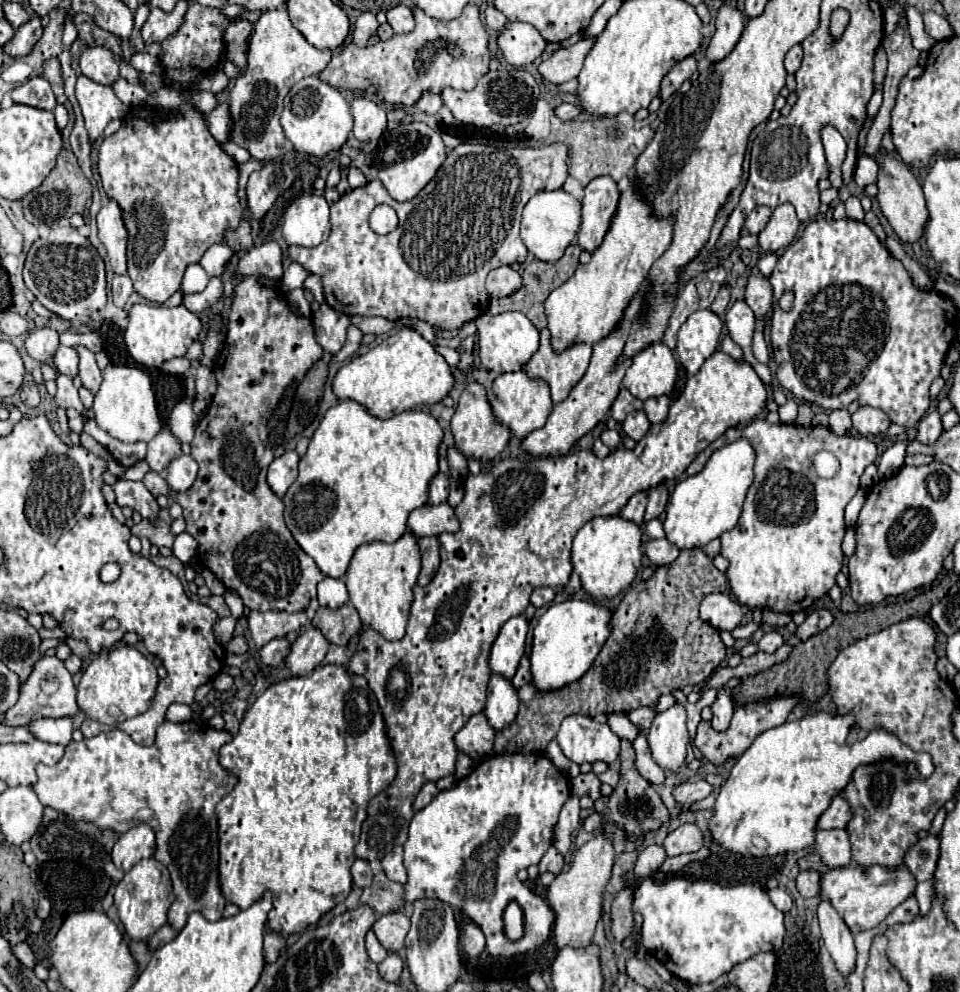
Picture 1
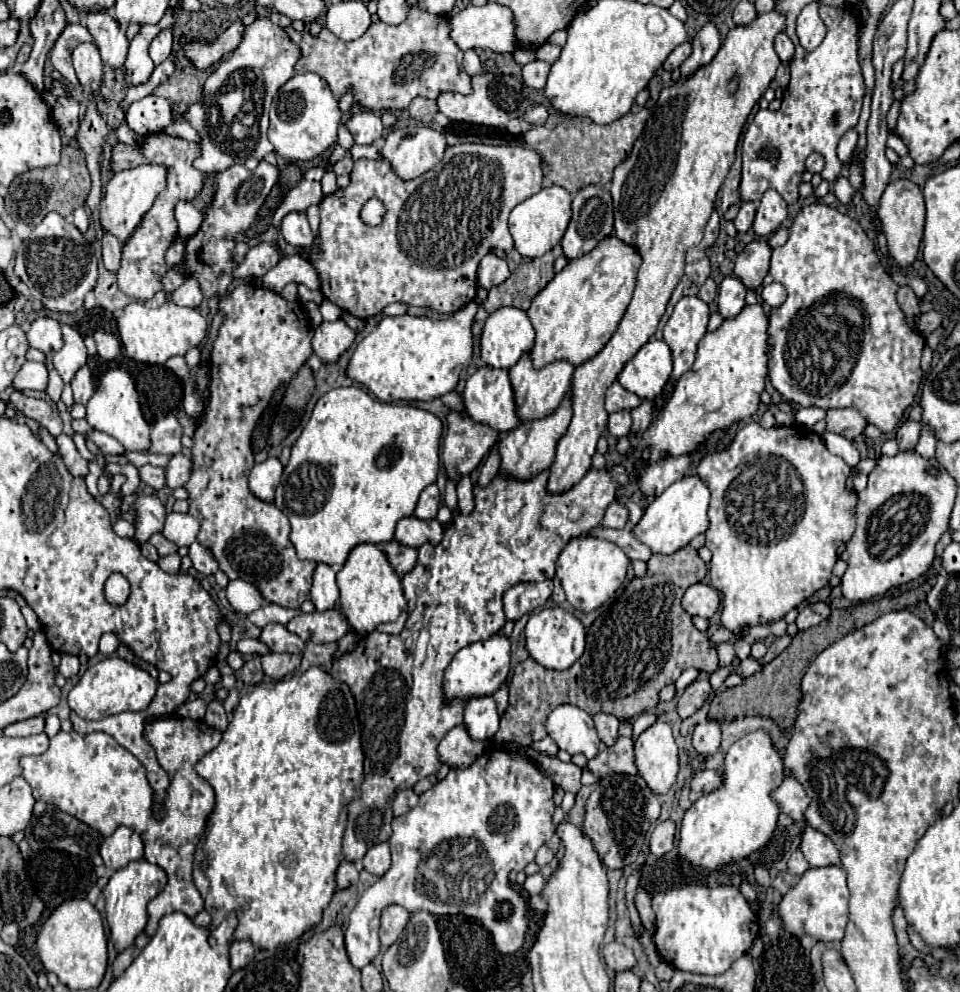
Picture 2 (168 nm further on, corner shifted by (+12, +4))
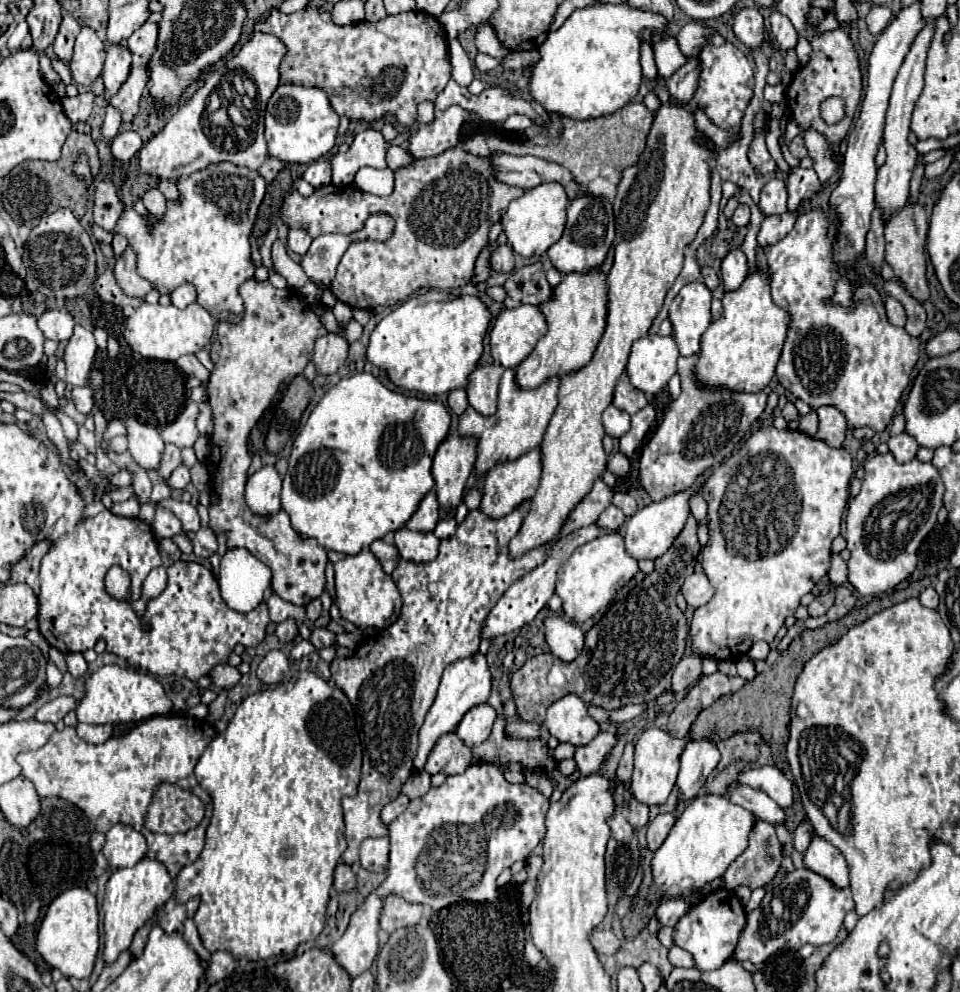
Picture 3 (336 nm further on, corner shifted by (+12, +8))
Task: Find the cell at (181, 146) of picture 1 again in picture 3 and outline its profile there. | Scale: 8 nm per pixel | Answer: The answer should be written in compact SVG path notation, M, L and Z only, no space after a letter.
M130 245L126 247L126 251L116 259L114 265L114 277L118 287L128 295L128 297L138 297L144 299L144 295L152 289L150 281L142 279L136 271L136 253L134 249L130 249Z

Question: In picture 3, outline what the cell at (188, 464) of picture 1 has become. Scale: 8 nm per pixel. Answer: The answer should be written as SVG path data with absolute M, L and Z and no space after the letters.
M178 465L178 469L174 469L174 473L170 475L170 479L166 481L170 487L174 489L184 489L190 483L190 473L186 465Z

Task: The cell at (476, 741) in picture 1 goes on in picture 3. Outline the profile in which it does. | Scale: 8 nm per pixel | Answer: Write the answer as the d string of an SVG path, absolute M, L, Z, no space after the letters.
M452 731L452 733L444 733L436 741L424 769L430 775L436 775L436 773L456 775L466 771L470 763L472 763L472 749Z

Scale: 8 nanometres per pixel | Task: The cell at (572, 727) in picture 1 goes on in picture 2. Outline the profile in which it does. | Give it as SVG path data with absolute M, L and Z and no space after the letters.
M558 705L546 721L548 735L570 755L582 753L588 759L600 749L600 739L592 717L576 705Z

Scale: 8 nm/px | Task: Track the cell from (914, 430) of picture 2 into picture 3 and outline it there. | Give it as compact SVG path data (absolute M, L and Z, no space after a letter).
M906 431L900 433L900 435L894 435L888 439L888 447L890 447L890 453L900 461L900 463L906 463L910 459L916 457L916 451L918 451L918 443L914 441L914 437L910 437Z

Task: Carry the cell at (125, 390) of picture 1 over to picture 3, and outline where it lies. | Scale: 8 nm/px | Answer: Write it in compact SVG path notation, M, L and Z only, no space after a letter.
M124 413L118 417L122 425L126 427L126 437L128 437L128 451L132 453L134 461L144 467L146 471L156 469L164 451L164 443L154 427L148 427L140 423L134 415Z

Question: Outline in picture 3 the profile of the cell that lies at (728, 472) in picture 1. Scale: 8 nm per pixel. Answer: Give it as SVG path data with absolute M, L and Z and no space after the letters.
M688 487L684 491L678 491L674 495L664 497L662 501L652 501L646 507L638 509L624 531L624 541L626 541L626 551L634 557L634 559L656 559L660 555L664 555L670 545L674 543L674 539L678 537L678 533L682 531L686 519L690 517L690 497L694 497L696 487Z

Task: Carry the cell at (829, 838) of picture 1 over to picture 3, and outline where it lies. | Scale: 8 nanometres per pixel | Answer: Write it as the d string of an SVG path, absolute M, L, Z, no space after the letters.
M818 835L812 837L812 843L804 853L804 867L822 877L828 877L836 887L848 885L848 865L842 853Z

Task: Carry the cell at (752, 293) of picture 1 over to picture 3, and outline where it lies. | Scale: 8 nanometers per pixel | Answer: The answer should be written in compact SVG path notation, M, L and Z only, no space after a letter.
M784 213L784 215L774 215L774 217L764 217L760 231L758 231L758 245L766 249L766 245L776 245L790 229L794 227L796 213Z

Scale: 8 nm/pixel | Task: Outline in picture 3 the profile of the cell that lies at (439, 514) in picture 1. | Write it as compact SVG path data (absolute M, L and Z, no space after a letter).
M402 527L400 531L396 531L394 543L402 559L422 563L422 561L432 561L438 555L440 539L432 531L412 531Z

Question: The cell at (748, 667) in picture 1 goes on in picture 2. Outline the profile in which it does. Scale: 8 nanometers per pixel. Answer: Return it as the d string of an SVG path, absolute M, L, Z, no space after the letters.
M784 635L784 637L780 637L780 639L776 639L776 641L772 641L770 643L770 647L768 647L768 653L760 659L760 663L770 663L772 659L776 659L788 645L790 645L790 641L792 641L792 637L790 635Z

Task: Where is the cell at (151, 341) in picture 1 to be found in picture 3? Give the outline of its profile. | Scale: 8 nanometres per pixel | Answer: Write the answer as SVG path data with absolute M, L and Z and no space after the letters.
M142 301L140 307L136 307L136 311L126 319L124 327L124 339L136 353L140 353L146 359L162 359L162 361L176 361L180 355L200 351L210 343L212 333L214 333L214 321L210 313L198 303L178 309L174 305L160 305L160 303L150 305Z

